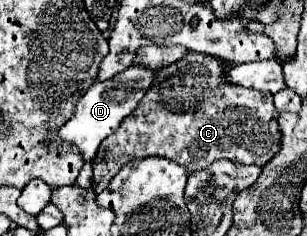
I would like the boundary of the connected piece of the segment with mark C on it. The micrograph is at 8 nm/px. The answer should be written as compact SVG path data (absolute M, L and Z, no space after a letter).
M190 51L182 61L158 71L150 91L138 103L138 109L122 121L116 133L102 141L94 157L94 193L102 193L112 177L132 159L142 157L166 157L186 167L186 171L208 169L218 159L228 159L234 165L258 165L264 167L280 151L280 129L276 123L276 107L272 95L266 91L252 91L224 83L222 61L206 57L204 53Z

